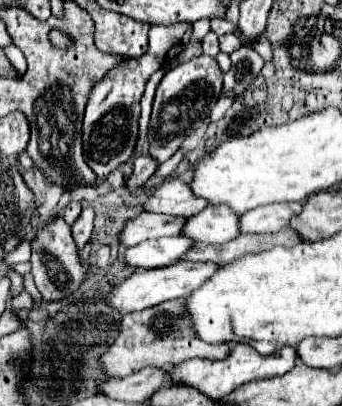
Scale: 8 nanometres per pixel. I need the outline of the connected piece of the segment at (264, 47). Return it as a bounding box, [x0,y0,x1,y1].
[253,34,273,64]

